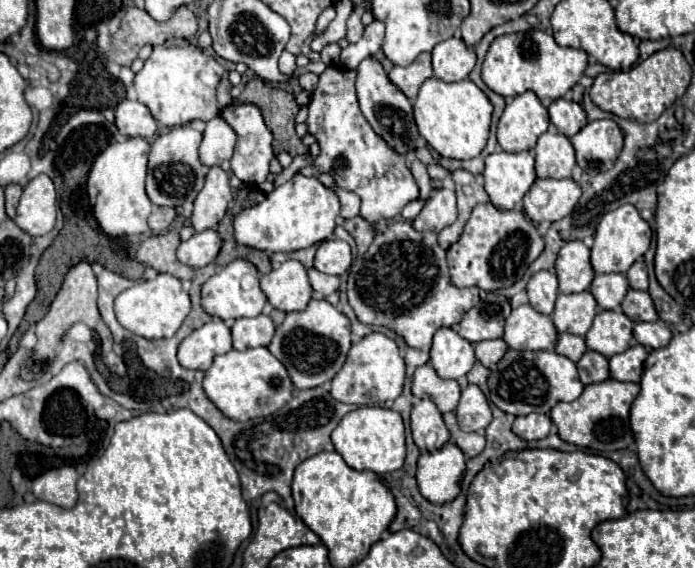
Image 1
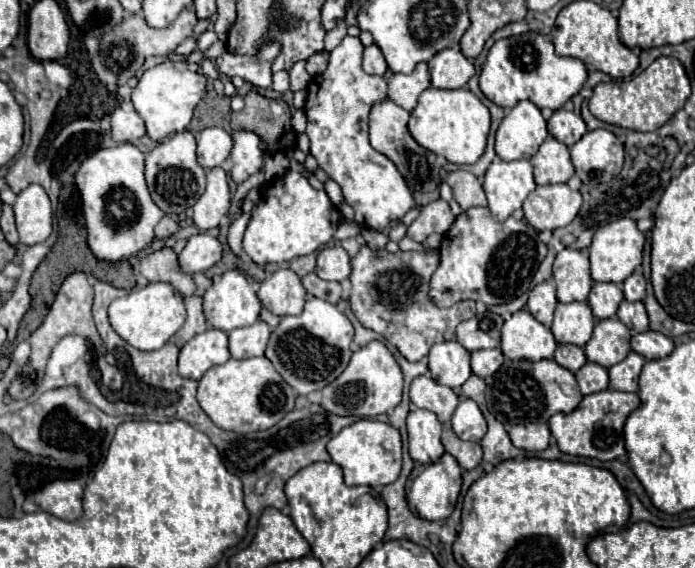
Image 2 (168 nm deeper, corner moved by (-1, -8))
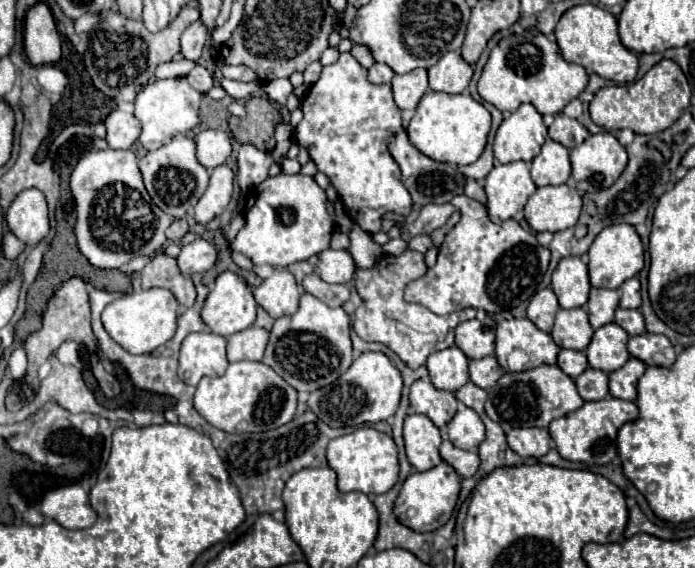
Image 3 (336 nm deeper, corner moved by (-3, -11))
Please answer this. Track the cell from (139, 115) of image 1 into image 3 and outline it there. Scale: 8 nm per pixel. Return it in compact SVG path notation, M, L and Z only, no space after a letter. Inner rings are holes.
M127 102L126 106L117 107L106 120L106 142L110 148L126 150L130 148L142 130L140 120L134 116L134 104Z

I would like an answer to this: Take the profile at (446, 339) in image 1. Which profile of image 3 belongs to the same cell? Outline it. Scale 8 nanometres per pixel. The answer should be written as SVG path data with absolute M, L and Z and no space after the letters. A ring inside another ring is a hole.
M450 346L446 350L430 354L426 366L430 372L432 384L440 390L456 392L470 380L468 358L458 346Z

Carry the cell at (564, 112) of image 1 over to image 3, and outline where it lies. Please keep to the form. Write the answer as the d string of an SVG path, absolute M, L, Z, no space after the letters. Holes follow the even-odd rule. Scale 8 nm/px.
M564 114L554 116L554 122L548 126L548 134L552 140L560 142L568 150L576 148L578 144L582 144L590 136L590 132L578 120L572 120Z

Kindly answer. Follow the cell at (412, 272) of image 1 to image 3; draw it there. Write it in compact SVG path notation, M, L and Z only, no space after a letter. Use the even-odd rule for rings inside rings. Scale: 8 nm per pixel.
M406 250L400 256L382 256L372 268L358 268L356 270L356 292L362 298L362 304L354 312L354 330L360 338L370 342L382 342L390 350L398 354L402 362L410 368L420 368L426 364L426 358L432 352L450 348L452 332L460 322L476 318L474 308L464 308L450 316L436 316L428 308L420 304L410 304L404 300L404 288L412 280L418 280L426 274L424 254Z

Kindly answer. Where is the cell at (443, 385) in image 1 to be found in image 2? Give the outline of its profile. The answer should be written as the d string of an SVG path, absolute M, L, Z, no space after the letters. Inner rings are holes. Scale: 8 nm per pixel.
M420 375L410 385L410 401L420 409L436 413L438 421L448 425L454 409L460 403L460 397L454 393L454 389L440 385L430 375Z

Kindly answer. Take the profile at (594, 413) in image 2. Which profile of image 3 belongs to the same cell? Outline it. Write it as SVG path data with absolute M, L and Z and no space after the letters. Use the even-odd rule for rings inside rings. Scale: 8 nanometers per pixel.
M606 396L604 400L598 402L584 402L584 406L568 416L562 416L550 424L550 436L556 442L556 450L560 452L562 458L572 460L572 462L584 462L588 466L594 464L610 464L618 456L616 448L616 434L622 424L636 420L638 416L638 406L636 402Z

